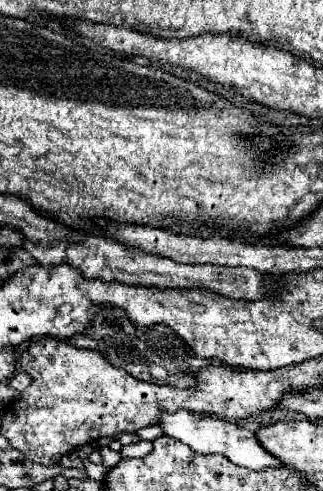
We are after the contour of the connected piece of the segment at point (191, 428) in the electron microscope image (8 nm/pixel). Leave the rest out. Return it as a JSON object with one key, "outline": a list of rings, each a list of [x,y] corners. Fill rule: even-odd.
{"outline":[[[177,410],[173,414],[161,412],[159,426],[163,428],[163,432],[167,436],[171,436],[175,440],[181,440],[183,444],[187,444],[189,448],[193,448],[199,454],[223,454],[229,460],[233,460],[235,464],[247,466],[247,468],[255,468],[255,470],[279,468],[281,466],[269,452],[265,452],[259,446],[259,442],[257,442],[253,432],[249,432],[245,428],[239,428],[239,426],[235,426],[231,422],[225,422],[221,418],[215,418],[215,416],[193,414],[193,412],[187,412],[187,410]]]}

